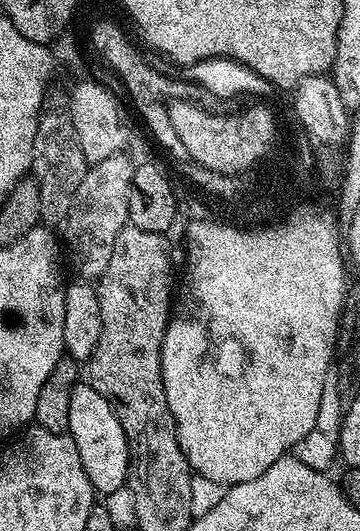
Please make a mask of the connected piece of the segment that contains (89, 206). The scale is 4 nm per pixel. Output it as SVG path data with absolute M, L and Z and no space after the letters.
M126 153L109 156L109 160L88 165L81 185L77 187L77 196L73 196L73 208L62 227L67 237L67 250L71 253L71 266L83 280L98 280L113 256L113 243L117 232L128 226L129 192L133 188L134 161L127 159Z

